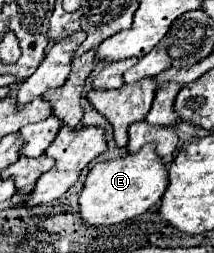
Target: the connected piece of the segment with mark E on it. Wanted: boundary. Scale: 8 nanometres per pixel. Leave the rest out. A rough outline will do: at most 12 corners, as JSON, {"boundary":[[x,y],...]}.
{"boundary":[[152,144],[98,162],[78,196],[86,226],[160,202],[168,172]]}

